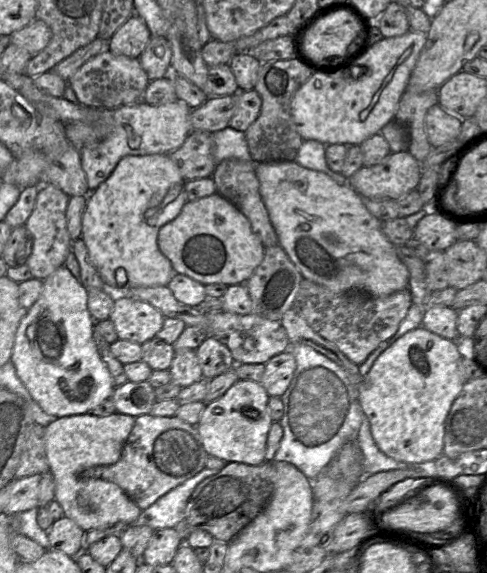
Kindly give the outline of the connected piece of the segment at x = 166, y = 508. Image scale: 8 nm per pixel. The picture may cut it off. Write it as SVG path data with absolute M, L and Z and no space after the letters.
M205 467L198 474L170 490L151 506L142 510L132 525L146 525L154 531L163 528L175 528L182 519L187 502L197 485L219 471Z

